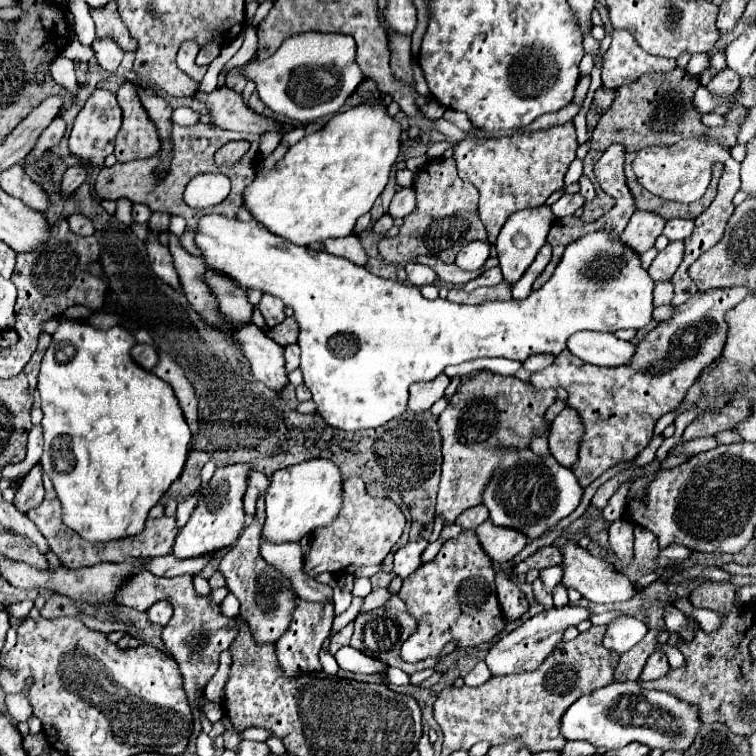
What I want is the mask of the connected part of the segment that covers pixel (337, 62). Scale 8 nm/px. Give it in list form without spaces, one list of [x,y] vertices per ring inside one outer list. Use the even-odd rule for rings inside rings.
[[[304,32],[304,34],[296,34],[288,40],[284,40],[284,44],[268,58],[268,60],[254,60],[250,62],[250,66],[246,66],[246,76],[252,78],[256,82],[258,94],[262,98],[262,102],[276,114],[288,118],[288,120],[296,120],[302,124],[308,122],[316,122],[318,118],[330,116],[334,112],[340,110],[340,106],[346,102],[346,98],[356,90],[356,86],[364,80],[358,64],[356,64],[356,42],[352,36],[348,34],[336,34],[336,32]],[[316,68],[330,68],[330,72],[334,72],[334,76],[338,76],[340,80],[340,88],[338,94],[332,96],[328,102],[322,104],[314,104],[314,106],[306,106],[306,104],[298,104],[290,92],[290,78],[298,72],[298,70],[316,70]]]

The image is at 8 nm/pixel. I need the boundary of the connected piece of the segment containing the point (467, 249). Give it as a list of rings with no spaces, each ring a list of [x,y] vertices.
[[[474,240],[472,244],[466,244],[458,256],[456,256],[456,266],[462,270],[478,270],[490,256],[492,244],[488,240]]]

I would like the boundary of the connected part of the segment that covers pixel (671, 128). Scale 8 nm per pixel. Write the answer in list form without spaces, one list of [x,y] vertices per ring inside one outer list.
[[[674,68],[672,72],[666,72],[666,74],[660,74],[660,72],[658,72],[656,76],[640,76],[640,80],[634,80],[634,84],[630,84],[630,86],[626,84],[624,88],[618,88],[618,90],[616,90],[616,100],[612,102],[612,106],[608,108],[608,112],[600,118],[598,126],[594,128],[594,134],[592,134],[592,148],[590,148],[588,156],[584,158],[584,174],[586,174],[586,176],[592,180],[592,184],[596,186],[596,198],[594,198],[590,204],[584,204],[584,214],[582,214],[582,220],[584,220],[584,222],[594,222],[594,220],[598,220],[602,214],[606,214],[606,212],[614,206],[614,198],[608,196],[608,194],[600,188],[600,184],[598,184],[594,172],[592,172],[594,164],[598,162],[598,158],[600,158],[600,156],[604,154],[604,150],[606,150],[610,144],[614,144],[614,142],[620,142],[620,144],[624,144],[624,146],[628,148],[628,152],[626,152],[626,182],[628,182],[632,194],[636,196],[636,208],[638,208],[638,210],[658,212],[658,214],[662,214],[666,220],[672,220],[672,218],[692,218],[692,220],[694,220],[694,218],[698,218],[698,216],[710,206],[710,202],[712,202],[714,196],[716,196],[718,180],[720,180],[720,176],[722,176],[722,172],[724,172],[724,164],[722,164],[722,162],[716,162],[714,168],[712,168],[712,180],[710,180],[708,192],[706,192],[700,200],[696,200],[696,202],[692,202],[692,204],[676,204],[676,202],[670,202],[670,200],[660,200],[658,196],[652,196],[650,192],[644,192],[644,188],[640,188],[640,182],[636,180],[636,174],[632,172],[632,160],[634,160],[634,156],[636,156],[636,152],[638,152],[640,148],[644,148],[644,146],[670,146],[670,144],[674,144],[674,142],[678,142],[678,140],[682,140],[682,138],[694,136],[694,132],[708,132],[708,134],[712,134],[712,136],[716,136],[716,138],[720,136],[720,138],[726,140],[728,148],[732,148],[732,146],[736,144],[738,130],[742,128],[742,122],[744,122],[748,110],[746,110],[744,106],[736,104],[736,106],[732,106],[732,108],[724,114],[724,120],[726,120],[724,126],[708,128],[708,126],[702,124],[702,112],[698,112],[696,106],[694,106],[694,94],[696,94],[698,88],[700,88],[698,76],[688,74],[684,68]]]

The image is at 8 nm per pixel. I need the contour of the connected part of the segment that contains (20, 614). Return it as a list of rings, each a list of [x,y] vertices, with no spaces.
[[[22,600],[22,602],[14,602],[8,610],[12,610],[12,614],[16,614],[16,618],[26,618],[28,612],[32,610],[34,602],[32,600]]]

